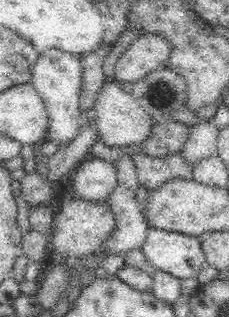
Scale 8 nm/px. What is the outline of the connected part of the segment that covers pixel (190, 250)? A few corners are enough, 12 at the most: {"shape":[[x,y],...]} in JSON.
{"shape":[[150,227],[141,247],[148,269],[194,277],[200,238]]}

